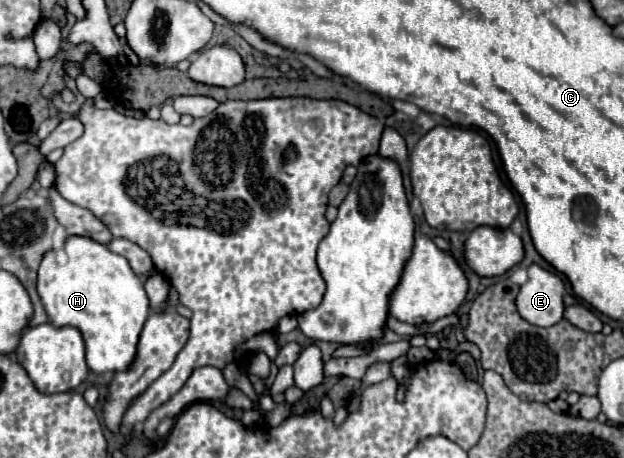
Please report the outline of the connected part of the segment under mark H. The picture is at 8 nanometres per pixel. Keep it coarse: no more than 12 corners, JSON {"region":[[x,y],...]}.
{"region":[[91,238],[45,254],[37,292],[81,332],[91,372],[125,372],[143,282]]}

